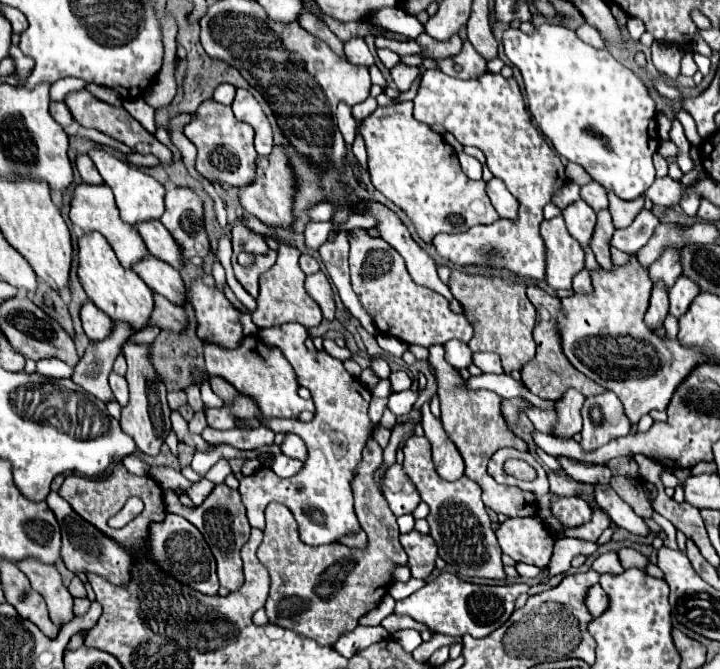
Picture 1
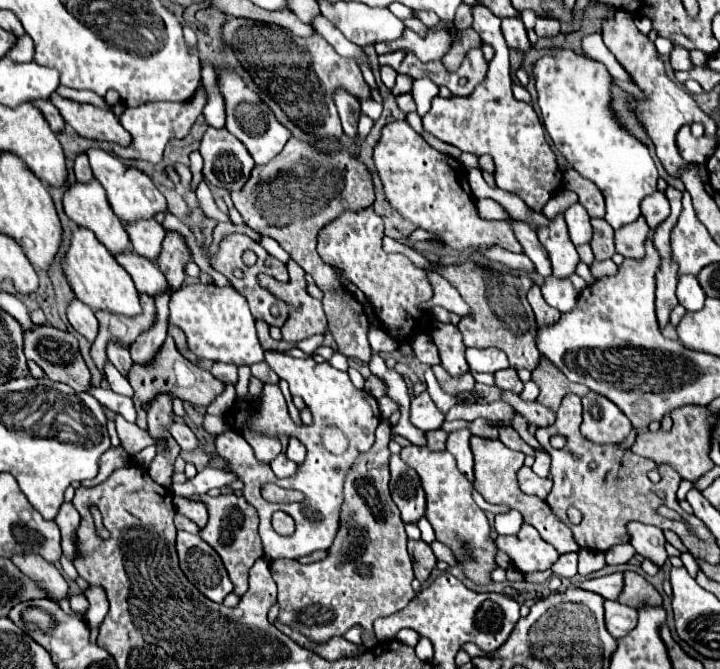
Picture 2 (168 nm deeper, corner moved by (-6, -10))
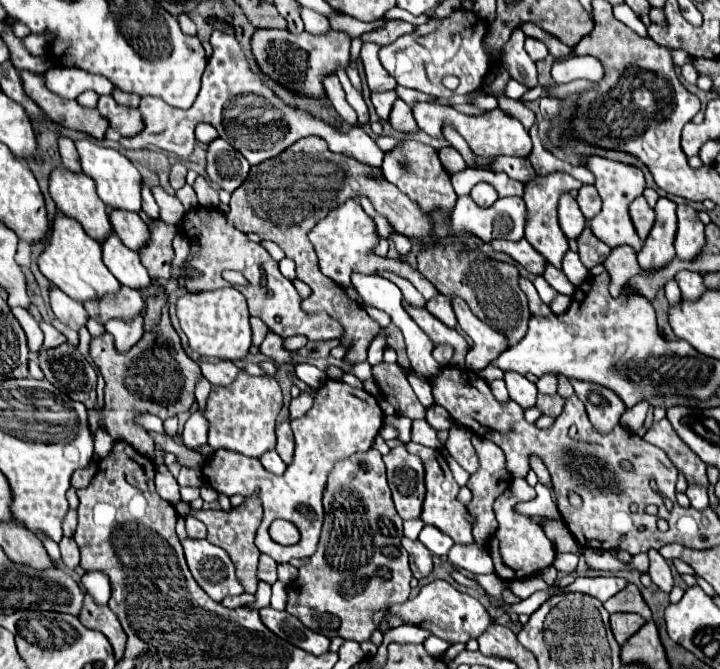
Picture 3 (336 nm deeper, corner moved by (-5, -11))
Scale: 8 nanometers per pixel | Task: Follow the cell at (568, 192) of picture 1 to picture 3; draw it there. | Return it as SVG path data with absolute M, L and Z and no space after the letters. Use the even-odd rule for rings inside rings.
M470 195L458 197L458 203L452 213L454 233L470 231L480 237L484 243L494 239L516 241L524 237L526 223L526 205L522 197L498 199L494 207L478 207Z

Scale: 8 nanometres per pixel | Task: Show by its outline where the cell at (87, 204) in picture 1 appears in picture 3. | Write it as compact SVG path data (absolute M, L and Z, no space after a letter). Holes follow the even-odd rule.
M64 167L52 169L52 173L50 173L50 197L52 197L52 201L56 203L56 207L58 207L64 215L76 219L76 221L84 227L86 235L90 235L92 239L104 241L106 235L112 233L112 225L110 225L110 221L108 221L108 207L98 199L96 185L92 183L92 179L90 179L88 175L84 175L84 173L74 173L74 171L64 169Z

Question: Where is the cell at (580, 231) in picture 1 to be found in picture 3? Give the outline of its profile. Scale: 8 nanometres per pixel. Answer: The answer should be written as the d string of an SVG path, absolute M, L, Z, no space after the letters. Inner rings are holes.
M570 193L560 195L558 221L560 221L560 227L562 227L562 231L568 239L576 239L582 233L584 225L586 225L586 219L584 219L582 211L578 209L576 199Z

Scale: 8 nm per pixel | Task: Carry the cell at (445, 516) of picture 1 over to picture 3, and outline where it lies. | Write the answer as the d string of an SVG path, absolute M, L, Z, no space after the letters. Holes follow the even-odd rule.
M408 443L406 447L408 447L410 453L418 455L424 461L424 467L426 467L426 499L424 499L420 519L424 523L428 523L428 525L438 527L442 533L450 535L454 539L454 543L474 543L470 515L468 515L466 507L456 499L460 487L454 481L452 471L450 471L444 455L440 451L436 451L436 449L430 449L430 447L424 447L424 445L418 445L418 443Z

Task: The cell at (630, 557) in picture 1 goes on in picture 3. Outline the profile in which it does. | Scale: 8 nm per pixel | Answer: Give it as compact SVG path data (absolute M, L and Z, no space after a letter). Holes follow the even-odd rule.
M626 585L626 589L622 589L618 595L610 597L606 603L604 603L604 609L608 613L638 613L642 615L644 619L650 619L650 609L648 605L644 603L640 591L636 585Z

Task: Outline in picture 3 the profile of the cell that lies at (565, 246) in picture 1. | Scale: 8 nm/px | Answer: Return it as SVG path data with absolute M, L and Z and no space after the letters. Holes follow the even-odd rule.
M548 173L544 177L536 177L532 181L528 181L524 185L524 203L526 203L526 229L524 229L524 239L540 253L546 257L548 263L552 263L554 267L560 267L562 255L568 251L568 239L562 235L562 229L558 225L558 215L556 215L556 207L558 207L558 197L562 191L572 191L572 189L580 189L582 183L574 177L570 177L568 173Z

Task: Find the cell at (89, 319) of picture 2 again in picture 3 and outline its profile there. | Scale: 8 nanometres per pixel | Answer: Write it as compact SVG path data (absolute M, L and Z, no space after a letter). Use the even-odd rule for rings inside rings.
M50 287L50 307L62 323L68 323L72 319L78 325L86 325L86 321L88 321L84 305L66 297L66 293L58 291L58 287Z

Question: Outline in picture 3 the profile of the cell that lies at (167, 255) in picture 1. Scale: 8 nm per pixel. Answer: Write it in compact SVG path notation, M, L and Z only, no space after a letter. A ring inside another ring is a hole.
M110 211L110 223L114 235L118 235L128 249L142 249L150 237L146 223L138 215L130 215L130 211Z

